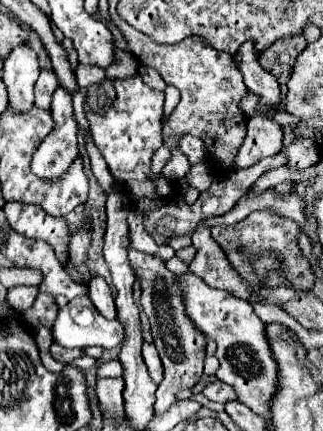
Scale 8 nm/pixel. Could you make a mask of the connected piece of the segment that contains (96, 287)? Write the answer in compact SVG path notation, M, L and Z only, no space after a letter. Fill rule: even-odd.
M96 276L88 282L88 290L90 290L90 300L92 304L96 306L96 310L108 318L108 320L114 320L116 318L116 306L114 306L114 296L112 296L112 290L110 286L104 282L104 278Z

